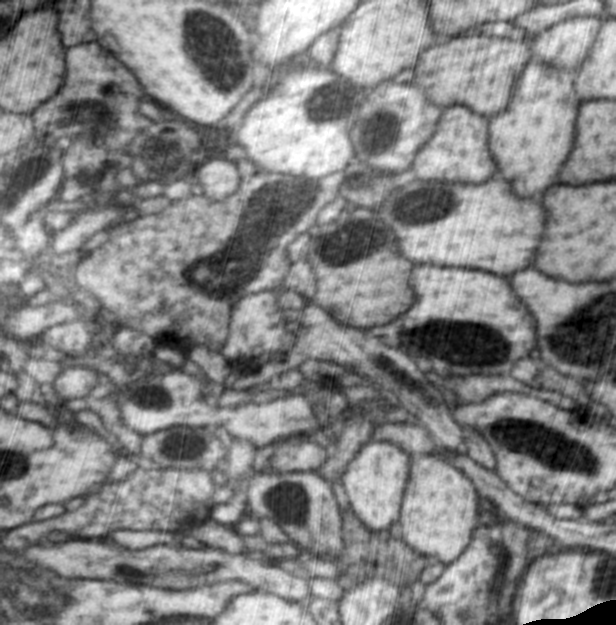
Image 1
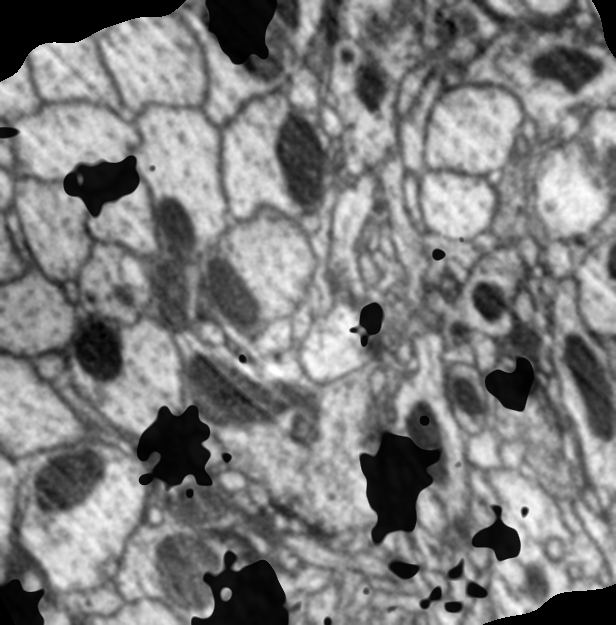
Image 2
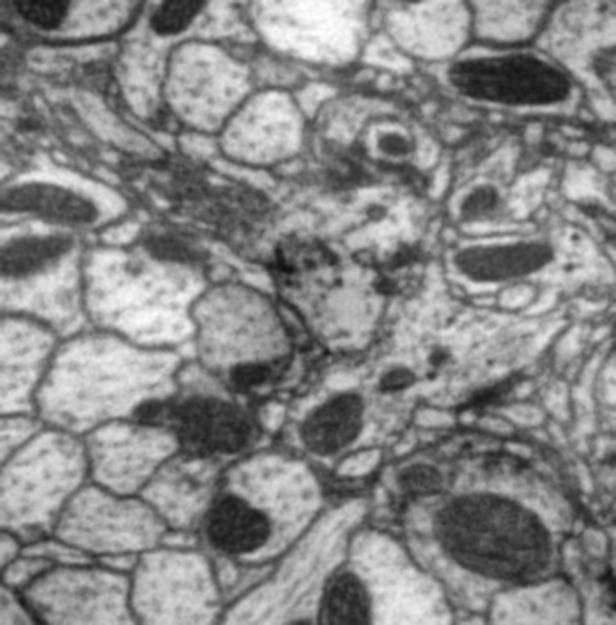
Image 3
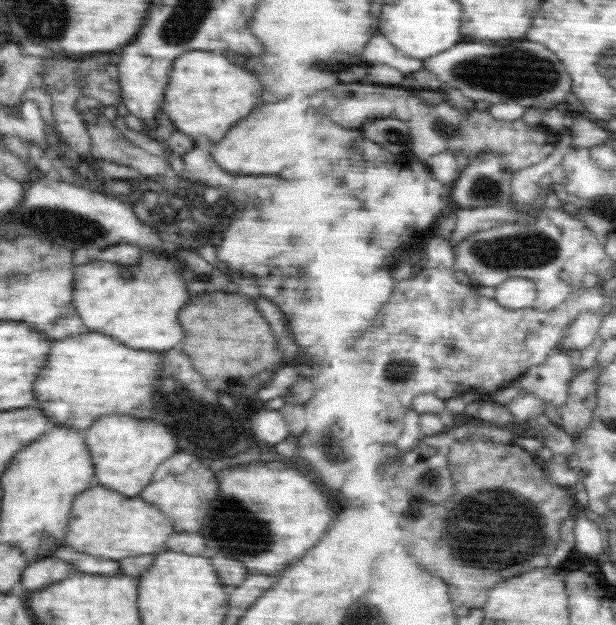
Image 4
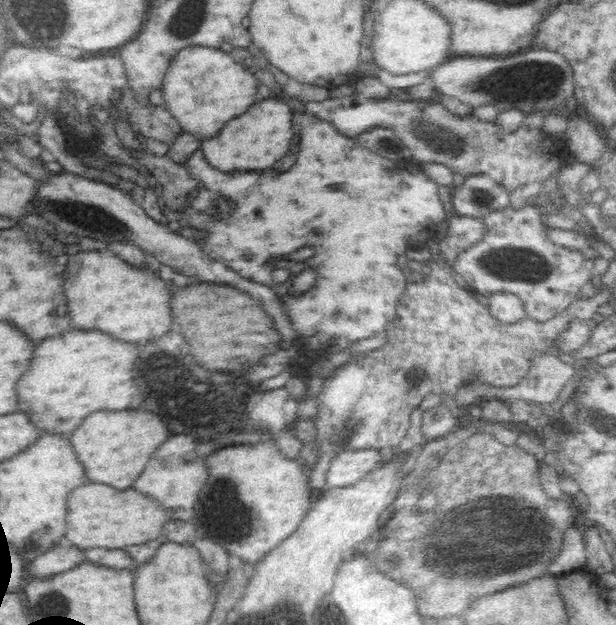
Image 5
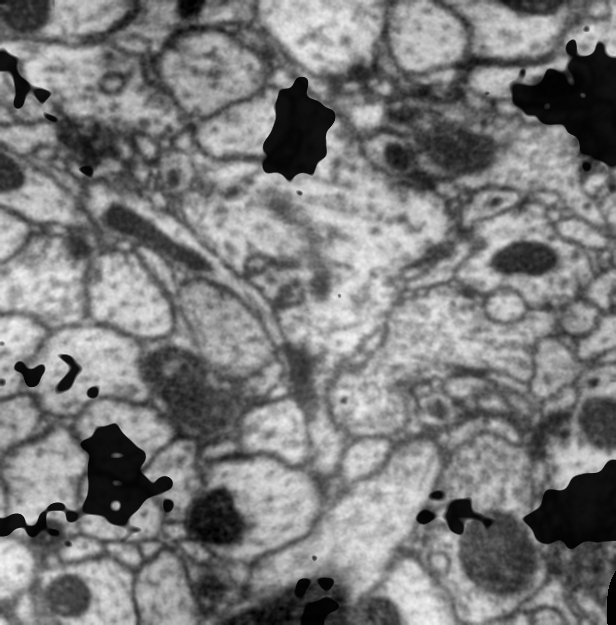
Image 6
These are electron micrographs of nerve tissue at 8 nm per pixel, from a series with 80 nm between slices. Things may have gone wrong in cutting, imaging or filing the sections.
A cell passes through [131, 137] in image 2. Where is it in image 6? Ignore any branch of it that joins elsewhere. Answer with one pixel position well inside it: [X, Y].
[41, 483]

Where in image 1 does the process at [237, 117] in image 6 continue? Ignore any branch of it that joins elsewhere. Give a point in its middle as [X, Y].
[373, 487]

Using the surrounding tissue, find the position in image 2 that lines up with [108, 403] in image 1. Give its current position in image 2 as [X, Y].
[442, 478]

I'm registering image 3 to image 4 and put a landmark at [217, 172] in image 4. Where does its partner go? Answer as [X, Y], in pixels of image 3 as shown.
[217, 162]

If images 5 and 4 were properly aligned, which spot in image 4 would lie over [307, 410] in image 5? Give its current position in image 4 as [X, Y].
[302, 431]

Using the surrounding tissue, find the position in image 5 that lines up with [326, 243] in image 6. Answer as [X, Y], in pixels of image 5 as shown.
[335, 227]

